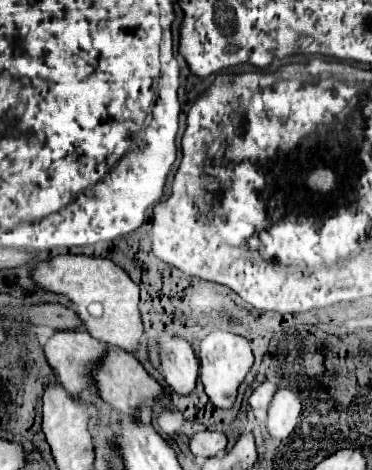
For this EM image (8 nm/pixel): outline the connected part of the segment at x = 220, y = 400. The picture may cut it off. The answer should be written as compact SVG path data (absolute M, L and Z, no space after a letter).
M222 330L204 336L204 340L200 342L200 380L204 384L204 392L208 394L210 402L216 408L230 408L234 404L238 388L244 376L248 374L252 362L254 362L252 348L244 336Z

